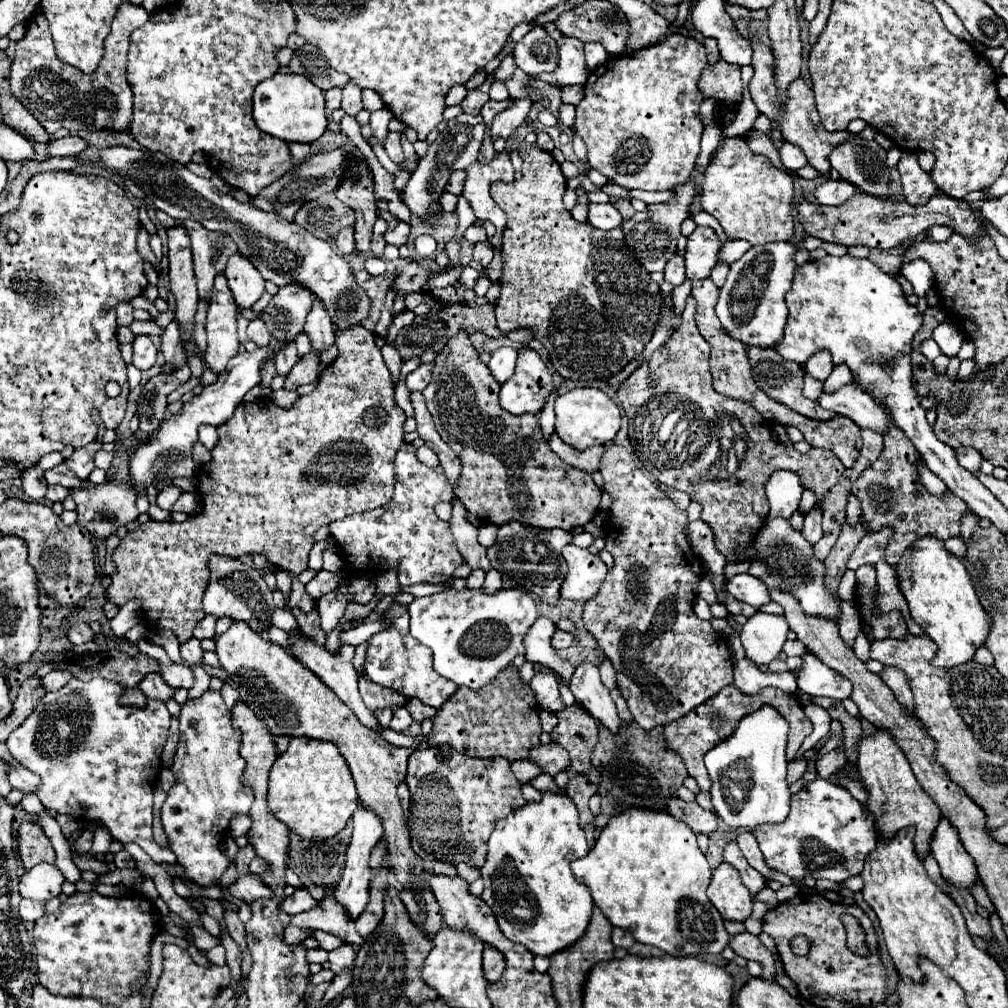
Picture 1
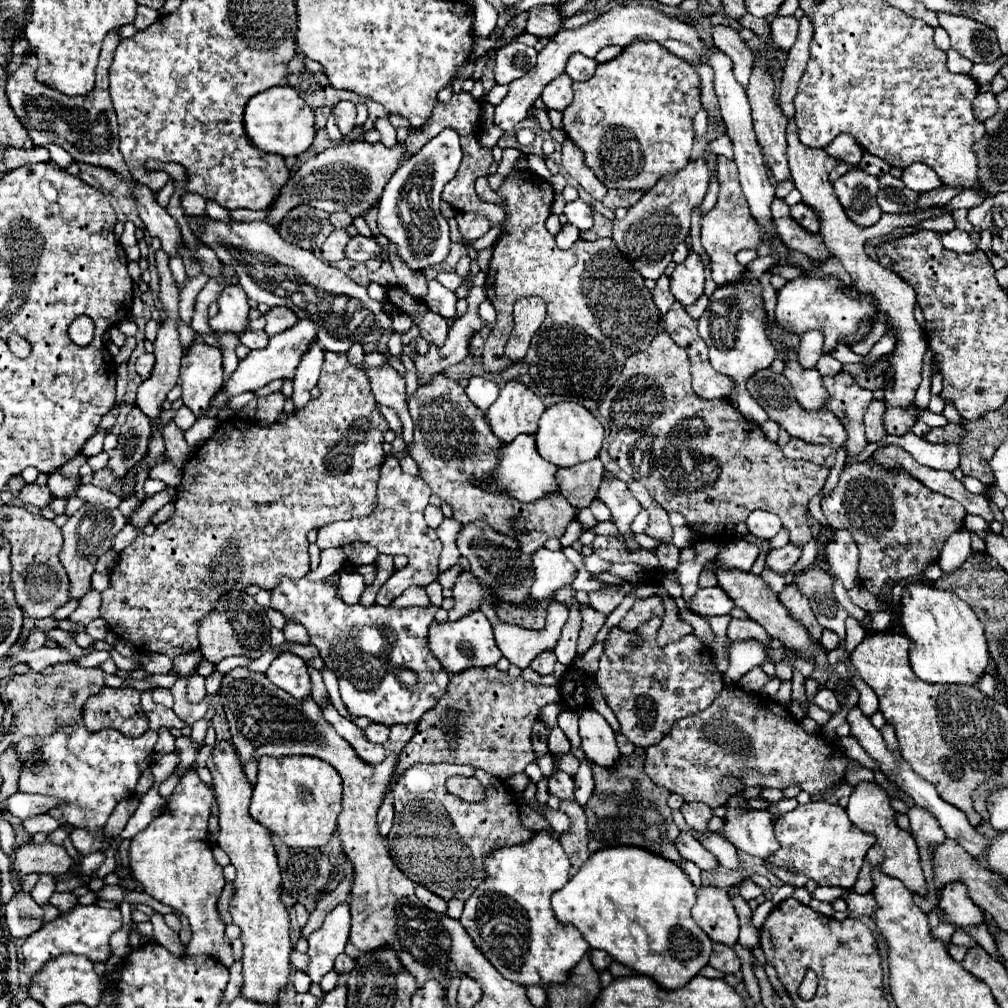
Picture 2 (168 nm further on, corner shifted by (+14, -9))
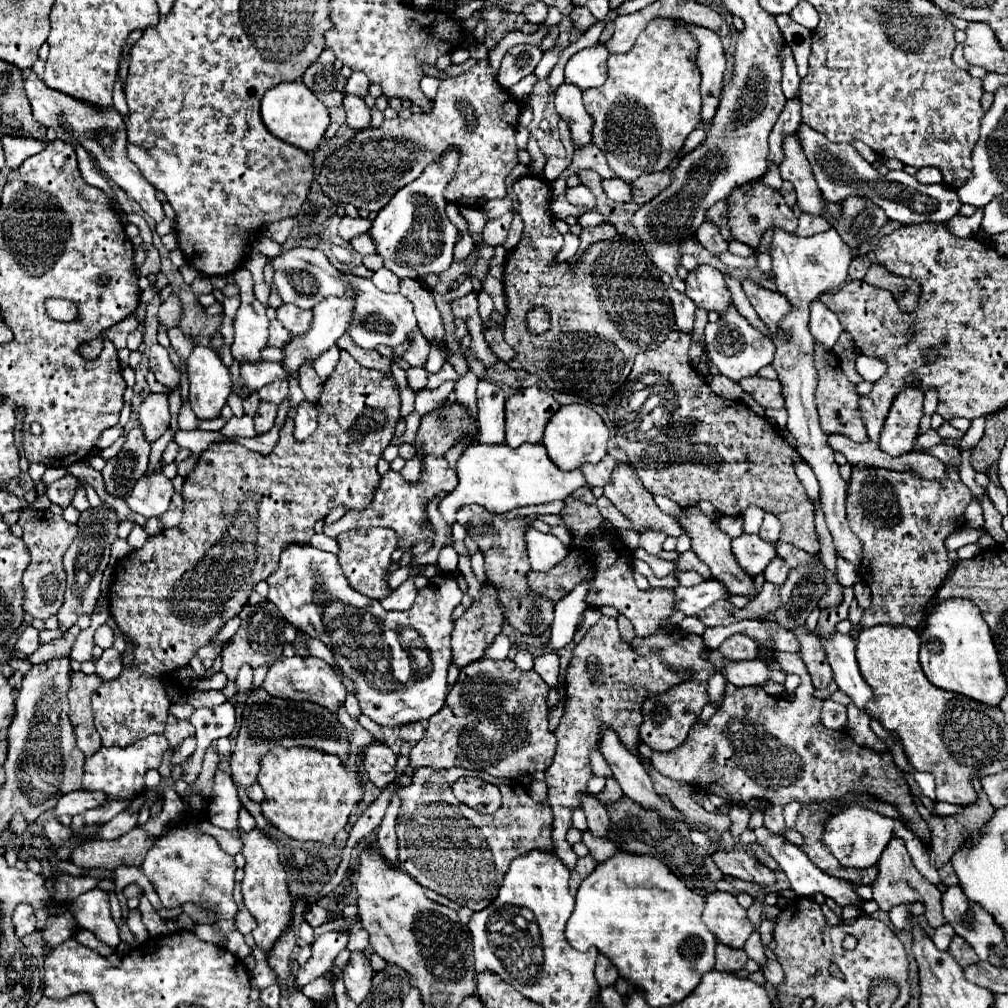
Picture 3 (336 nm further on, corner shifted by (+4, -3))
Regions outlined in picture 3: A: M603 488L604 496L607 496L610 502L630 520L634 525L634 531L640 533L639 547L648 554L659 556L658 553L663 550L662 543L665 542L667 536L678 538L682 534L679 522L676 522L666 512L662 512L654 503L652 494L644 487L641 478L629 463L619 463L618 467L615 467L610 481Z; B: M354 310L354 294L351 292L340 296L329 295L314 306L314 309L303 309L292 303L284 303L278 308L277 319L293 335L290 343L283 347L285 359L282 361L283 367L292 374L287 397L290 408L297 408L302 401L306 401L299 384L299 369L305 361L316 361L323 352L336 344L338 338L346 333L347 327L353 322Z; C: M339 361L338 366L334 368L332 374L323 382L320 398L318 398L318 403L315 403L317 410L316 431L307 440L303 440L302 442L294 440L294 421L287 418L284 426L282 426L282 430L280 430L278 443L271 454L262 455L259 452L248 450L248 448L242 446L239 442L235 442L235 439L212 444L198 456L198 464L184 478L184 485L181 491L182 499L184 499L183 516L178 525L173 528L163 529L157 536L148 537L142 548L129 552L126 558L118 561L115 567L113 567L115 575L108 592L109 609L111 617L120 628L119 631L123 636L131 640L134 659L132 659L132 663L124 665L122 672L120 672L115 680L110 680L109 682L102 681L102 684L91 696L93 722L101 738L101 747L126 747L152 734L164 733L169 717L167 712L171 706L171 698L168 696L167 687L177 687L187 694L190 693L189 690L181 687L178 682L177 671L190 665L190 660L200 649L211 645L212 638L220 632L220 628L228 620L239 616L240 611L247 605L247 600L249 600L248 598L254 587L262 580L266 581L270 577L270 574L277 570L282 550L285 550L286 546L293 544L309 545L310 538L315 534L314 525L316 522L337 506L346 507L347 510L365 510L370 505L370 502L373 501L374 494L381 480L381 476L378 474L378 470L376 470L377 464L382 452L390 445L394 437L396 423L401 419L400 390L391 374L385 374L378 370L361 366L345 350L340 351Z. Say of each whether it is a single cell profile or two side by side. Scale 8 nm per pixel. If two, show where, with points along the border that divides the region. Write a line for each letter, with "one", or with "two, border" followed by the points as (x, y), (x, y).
A: two, border (640, 533), (651, 528), (659, 529), (667, 535)
B: two, border (313, 309), (310, 327), (303, 333), (293, 335)
C: one

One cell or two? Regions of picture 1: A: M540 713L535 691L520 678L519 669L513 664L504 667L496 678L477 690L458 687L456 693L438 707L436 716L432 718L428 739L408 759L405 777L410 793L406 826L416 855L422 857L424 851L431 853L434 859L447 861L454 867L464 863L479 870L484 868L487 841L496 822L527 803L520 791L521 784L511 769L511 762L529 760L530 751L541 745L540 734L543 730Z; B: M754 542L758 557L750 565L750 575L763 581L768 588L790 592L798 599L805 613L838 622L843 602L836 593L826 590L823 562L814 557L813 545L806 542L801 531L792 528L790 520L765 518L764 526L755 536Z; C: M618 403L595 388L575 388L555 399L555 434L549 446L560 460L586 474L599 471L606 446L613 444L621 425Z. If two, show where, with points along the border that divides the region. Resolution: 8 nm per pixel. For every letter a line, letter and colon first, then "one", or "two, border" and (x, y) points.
A: two, border (424, 745), (449, 744), (470, 757), (502, 756), (511, 761)
B: one
C: two, border (554, 434), (578, 450), (584, 450), (592, 445), (605, 446)

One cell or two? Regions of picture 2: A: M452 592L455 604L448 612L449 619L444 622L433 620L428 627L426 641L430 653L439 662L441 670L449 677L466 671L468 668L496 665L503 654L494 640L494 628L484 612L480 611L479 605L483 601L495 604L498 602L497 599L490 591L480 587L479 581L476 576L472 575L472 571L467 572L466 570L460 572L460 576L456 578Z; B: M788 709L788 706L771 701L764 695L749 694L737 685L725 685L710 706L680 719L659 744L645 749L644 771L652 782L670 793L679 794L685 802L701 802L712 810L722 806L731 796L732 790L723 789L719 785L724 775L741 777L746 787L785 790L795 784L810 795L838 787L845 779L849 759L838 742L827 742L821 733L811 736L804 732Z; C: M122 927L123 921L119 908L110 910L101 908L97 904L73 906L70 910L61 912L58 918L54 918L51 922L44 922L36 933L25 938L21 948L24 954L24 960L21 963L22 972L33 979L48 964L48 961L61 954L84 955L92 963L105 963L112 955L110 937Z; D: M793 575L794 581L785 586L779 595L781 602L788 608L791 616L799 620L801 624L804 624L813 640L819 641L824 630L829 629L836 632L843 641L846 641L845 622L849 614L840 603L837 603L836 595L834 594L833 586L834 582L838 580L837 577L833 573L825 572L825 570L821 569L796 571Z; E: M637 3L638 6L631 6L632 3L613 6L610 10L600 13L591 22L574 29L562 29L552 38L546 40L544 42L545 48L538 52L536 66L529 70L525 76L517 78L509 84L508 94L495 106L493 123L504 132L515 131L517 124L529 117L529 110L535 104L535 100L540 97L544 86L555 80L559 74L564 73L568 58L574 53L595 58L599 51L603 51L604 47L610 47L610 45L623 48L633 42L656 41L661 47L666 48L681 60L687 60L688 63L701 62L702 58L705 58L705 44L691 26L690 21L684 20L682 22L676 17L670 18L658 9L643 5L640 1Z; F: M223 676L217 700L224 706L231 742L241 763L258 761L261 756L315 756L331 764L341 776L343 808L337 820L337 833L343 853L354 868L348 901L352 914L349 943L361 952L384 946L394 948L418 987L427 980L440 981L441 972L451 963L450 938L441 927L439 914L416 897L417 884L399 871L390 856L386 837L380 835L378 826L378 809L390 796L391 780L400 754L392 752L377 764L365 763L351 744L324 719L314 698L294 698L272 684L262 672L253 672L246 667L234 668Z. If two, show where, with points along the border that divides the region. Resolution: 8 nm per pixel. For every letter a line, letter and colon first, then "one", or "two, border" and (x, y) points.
A: two, border (478, 609), (469, 611), (458, 619), (448, 619)
B: one
C: one
D: two, border (794, 581), (808, 600), (815, 618), (825, 628)
E: one
F: one

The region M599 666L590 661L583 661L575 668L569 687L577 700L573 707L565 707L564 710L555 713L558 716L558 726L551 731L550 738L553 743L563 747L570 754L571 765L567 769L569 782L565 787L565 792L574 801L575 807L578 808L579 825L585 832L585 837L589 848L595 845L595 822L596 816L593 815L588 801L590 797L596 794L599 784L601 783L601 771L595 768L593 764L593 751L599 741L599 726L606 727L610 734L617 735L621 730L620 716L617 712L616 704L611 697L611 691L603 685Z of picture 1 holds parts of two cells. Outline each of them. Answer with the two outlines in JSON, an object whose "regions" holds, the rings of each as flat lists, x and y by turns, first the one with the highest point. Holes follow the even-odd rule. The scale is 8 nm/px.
{"regions":[[[583,661,575,668,569,687,577,702,590,713,599,726,606,727,610,734,617,735,621,730,620,716,611,691,603,685,599,666,590,661]],[[577,702,573,707,565,707,564,710,555,713,558,716,558,726,551,731,550,738,553,743,557,743,559,747,563,747,570,754,571,765,567,769,569,782,565,787,565,792,574,801,575,807,578,808,579,825,585,832,585,837,589,848,595,845,595,822,596,816,593,815,588,801,590,797,596,794,599,784,601,783,601,771,595,768,593,764,593,751,599,741,599,724,594,720,590,713]]]}

